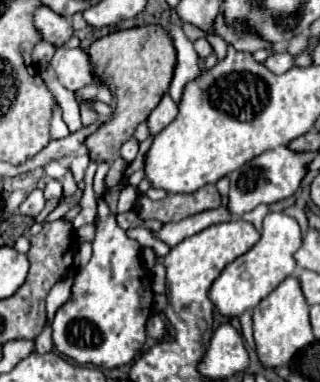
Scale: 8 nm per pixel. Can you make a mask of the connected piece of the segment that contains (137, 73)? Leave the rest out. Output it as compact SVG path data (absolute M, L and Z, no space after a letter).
M146 24L128 30L118 30L98 38L90 46L88 54L96 70L114 88L116 108L114 118L102 124L92 136L88 136L86 146L90 150L92 160L112 162L114 156L118 156L120 146L132 138L138 124L146 122L150 112L160 104L162 96L168 94L176 70L176 48L166 28L162 28L160 24Z

